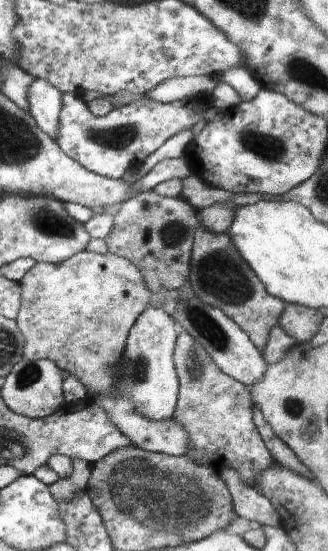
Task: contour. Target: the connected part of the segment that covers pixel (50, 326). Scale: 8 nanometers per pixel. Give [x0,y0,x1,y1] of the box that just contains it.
[16,250,189,455]

